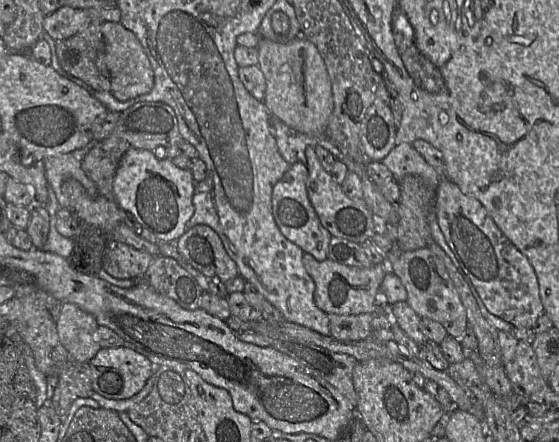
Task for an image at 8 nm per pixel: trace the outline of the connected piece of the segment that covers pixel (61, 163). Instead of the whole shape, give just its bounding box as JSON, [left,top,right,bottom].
[44,140,98,208]

